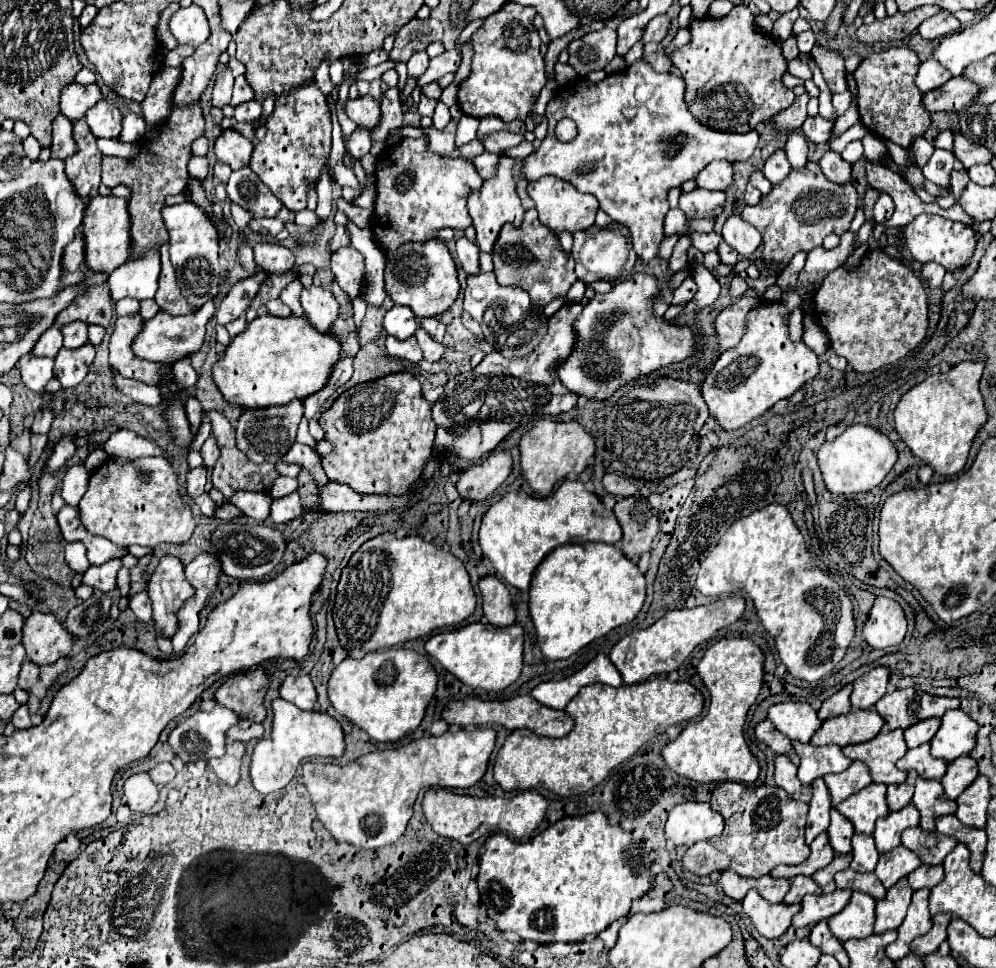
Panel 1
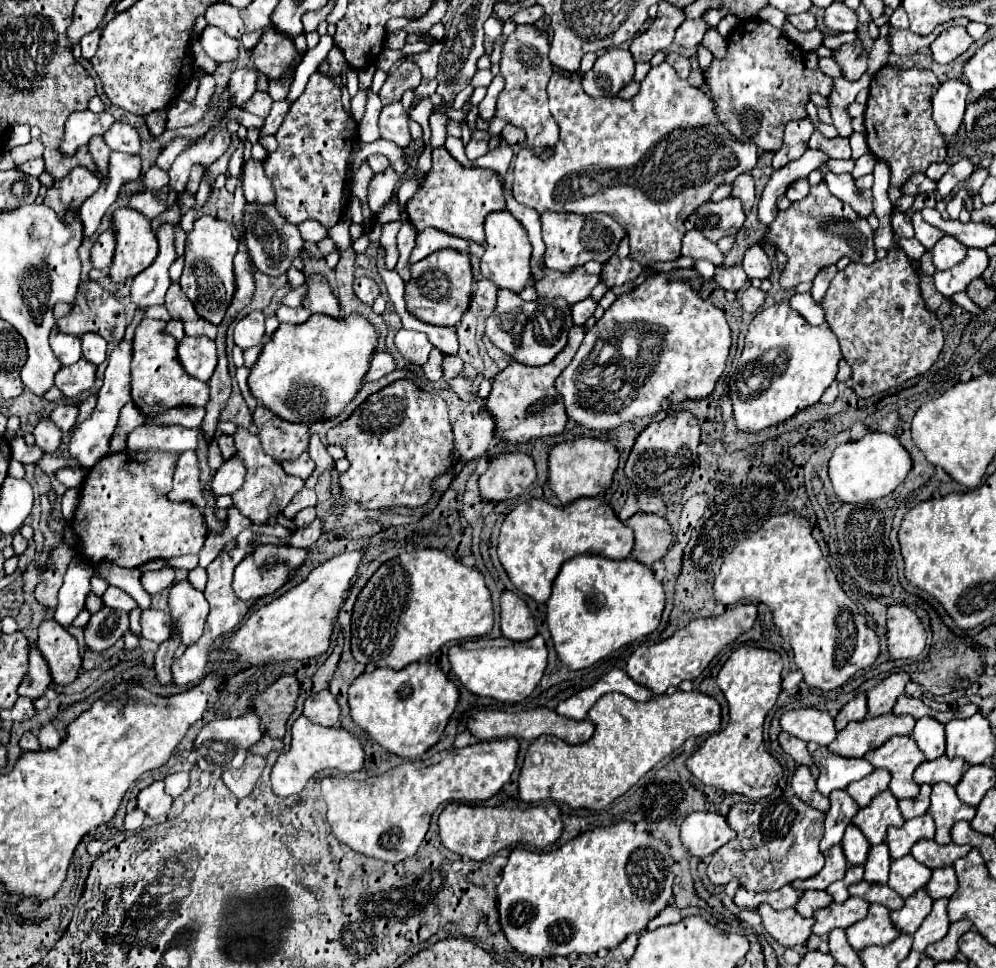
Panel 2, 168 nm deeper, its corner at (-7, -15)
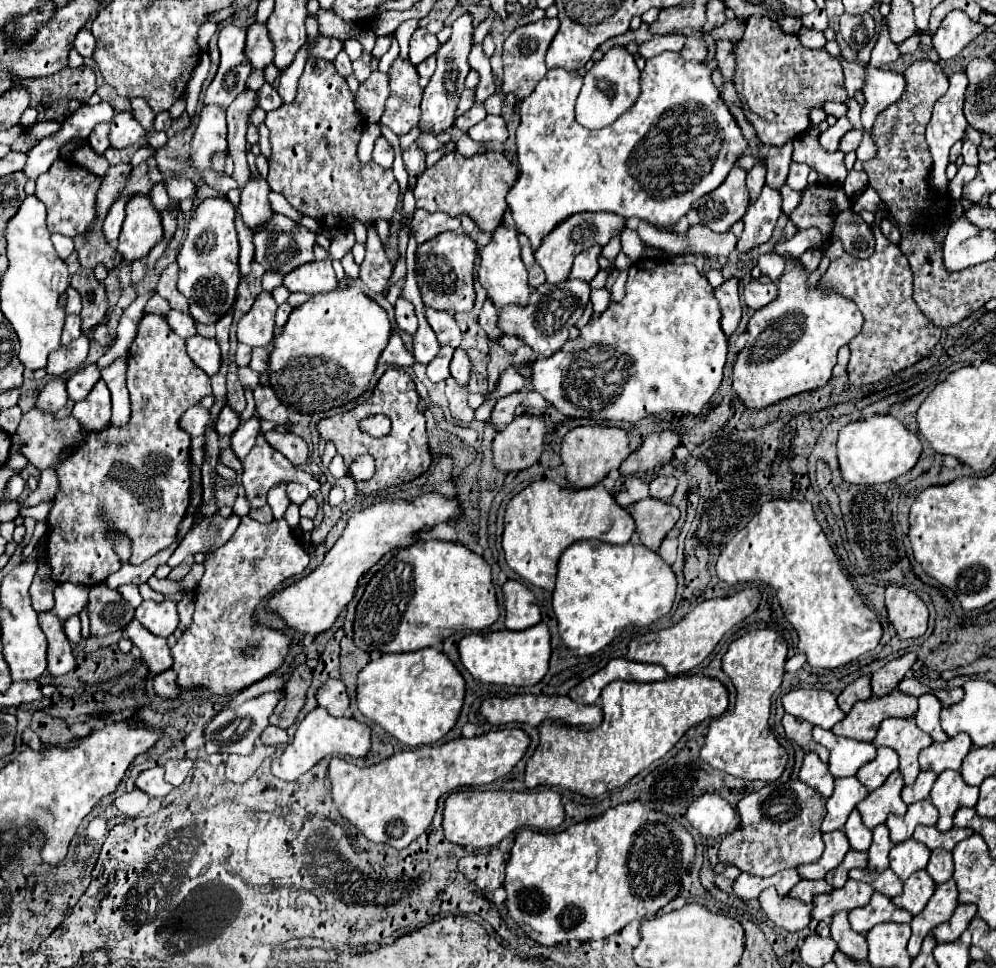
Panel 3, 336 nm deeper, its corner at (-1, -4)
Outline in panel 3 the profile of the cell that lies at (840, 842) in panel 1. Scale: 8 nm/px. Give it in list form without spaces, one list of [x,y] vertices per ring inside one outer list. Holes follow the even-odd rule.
[[[857,809],[851,811],[847,823],[845,823],[845,835],[851,843],[851,849],[855,851],[867,851],[871,845],[871,831],[861,823],[861,817],[857,813]]]

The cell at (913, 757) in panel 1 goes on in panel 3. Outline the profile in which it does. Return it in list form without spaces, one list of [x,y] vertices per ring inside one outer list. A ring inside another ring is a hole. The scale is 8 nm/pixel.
[[[965,733],[947,739],[945,743],[933,743],[919,753],[919,767],[923,771],[933,771],[933,773],[941,773],[945,769],[959,771],[961,761],[969,753],[969,749],[971,741],[969,737],[965,737]]]

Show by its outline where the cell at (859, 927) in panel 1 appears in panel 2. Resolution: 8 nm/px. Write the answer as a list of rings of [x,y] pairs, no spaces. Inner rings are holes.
[[[871,904],[867,918],[847,928],[847,940],[857,952],[861,952],[871,944],[881,944],[881,946],[889,944],[897,936],[899,936],[899,930],[893,926],[889,910],[881,904]]]

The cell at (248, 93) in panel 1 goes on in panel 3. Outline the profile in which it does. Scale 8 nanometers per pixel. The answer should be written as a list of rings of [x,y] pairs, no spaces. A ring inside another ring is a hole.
[[[265,83],[261,89],[257,89],[257,107],[261,107],[263,111],[273,111],[273,109],[277,109],[281,103],[283,103],[283,101],[281,101],[279,93],[277,93],[269,83]]]

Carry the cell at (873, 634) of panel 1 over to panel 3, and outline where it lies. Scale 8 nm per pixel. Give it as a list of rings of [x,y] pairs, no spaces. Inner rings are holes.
[[[887,587],[885,607],[889,613],[889,623],[901,641],[919,639],[927,631],[929,611],[925,603],[905,587]]]

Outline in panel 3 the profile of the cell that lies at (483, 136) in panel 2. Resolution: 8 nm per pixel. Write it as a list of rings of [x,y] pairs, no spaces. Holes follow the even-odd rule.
[[[487,115],[481,123],[473,125],[467,133],[473,141],[486,143],[488,151],[504,152],[504,144],[502,143],[505,143],[505,139],[507,139],[507,127],[501,117]]]

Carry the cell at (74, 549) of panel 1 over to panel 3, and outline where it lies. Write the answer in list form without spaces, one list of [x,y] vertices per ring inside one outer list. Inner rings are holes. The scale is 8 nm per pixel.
[[[59,583],[54,590],[55,604],[53,613],[65,621],[71,615],[79,615],[83,605],[87,603],[87,591],[89,587],[77,585],[77,583]]]

